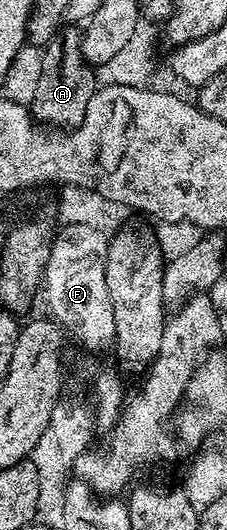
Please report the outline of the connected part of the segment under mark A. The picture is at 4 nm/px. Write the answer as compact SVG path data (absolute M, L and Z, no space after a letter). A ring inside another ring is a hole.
M64 25L56 36L43 48L40 59L40 76L36 79L36 88L32 91L30 112L33 120L53 129L71 129L77 127L86 117L86 105L95 93L98 80L91 63L83 57L81 28L76 25Z

